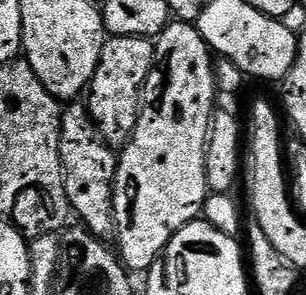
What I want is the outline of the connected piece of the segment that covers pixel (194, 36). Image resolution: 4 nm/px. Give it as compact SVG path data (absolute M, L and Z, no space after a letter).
M171 20L156 38L154 69L148 75L142 94L142 109L134 134L130 136L118 158L118 174L114 180L114 218L116 244L120 260L127 270L145 274L160 260L168 243L190 221L203 212L206 187L206 143L210 139L212 118L216 112L214 97L219 96L216 61L197 24Z

